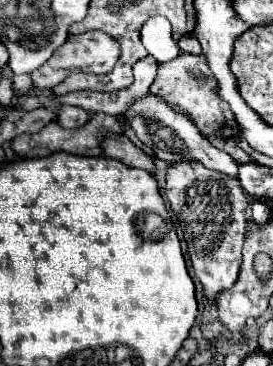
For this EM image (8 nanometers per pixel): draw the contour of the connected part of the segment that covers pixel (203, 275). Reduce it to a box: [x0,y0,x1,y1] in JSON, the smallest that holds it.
[165,162,253,302]

